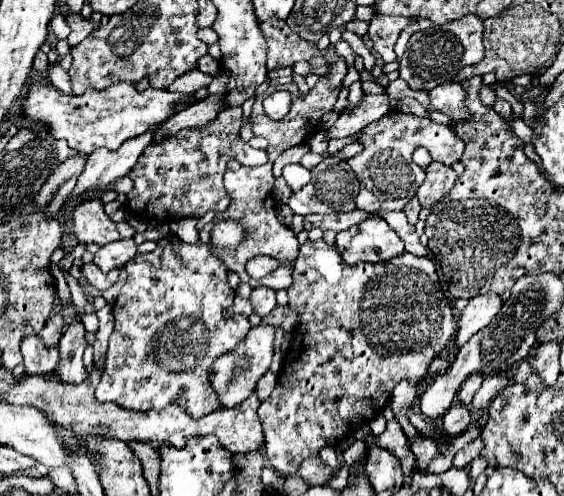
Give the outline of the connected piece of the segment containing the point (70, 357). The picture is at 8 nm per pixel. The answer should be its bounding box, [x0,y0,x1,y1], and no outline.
[53,323,87,383]

